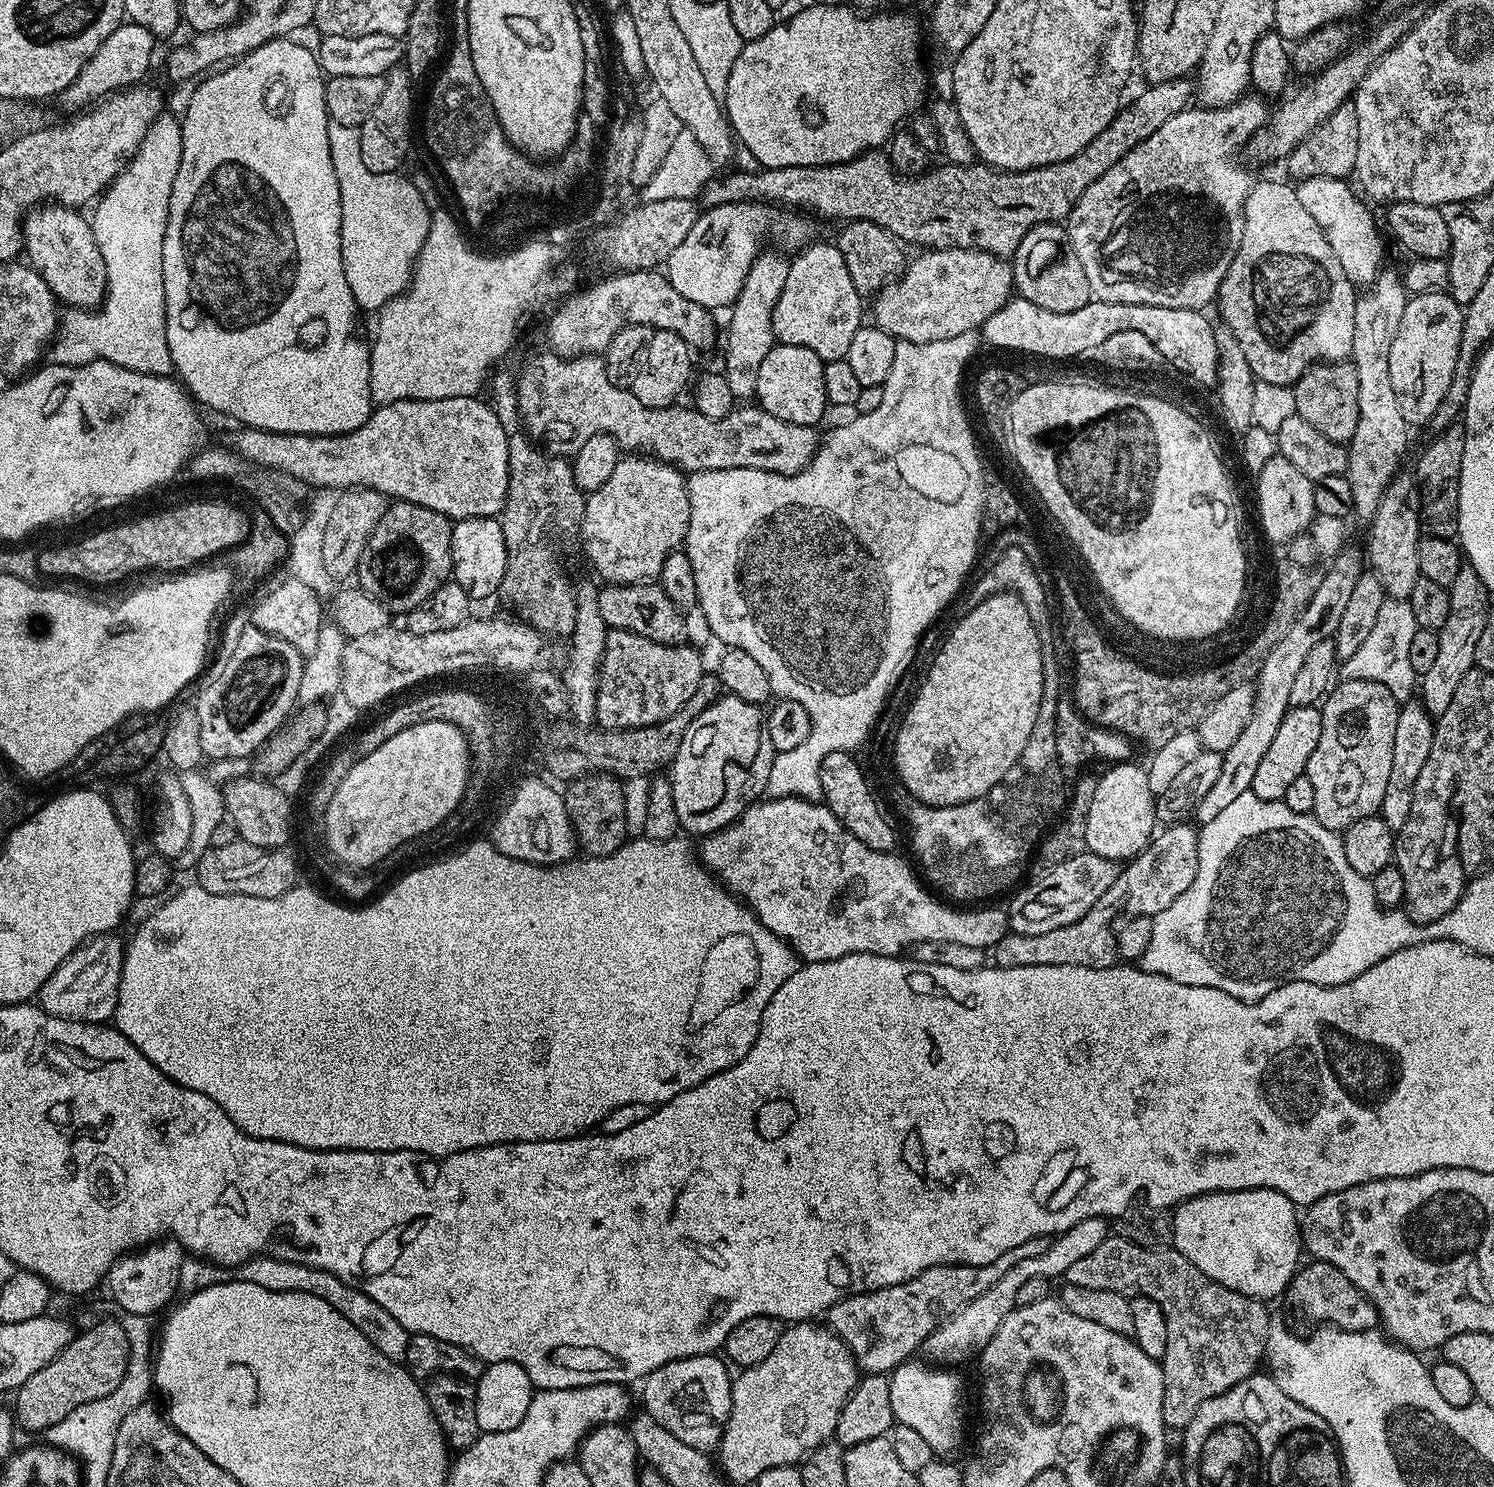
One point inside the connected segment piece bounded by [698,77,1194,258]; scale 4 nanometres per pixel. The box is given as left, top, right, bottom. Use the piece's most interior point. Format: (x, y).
(977, 206)

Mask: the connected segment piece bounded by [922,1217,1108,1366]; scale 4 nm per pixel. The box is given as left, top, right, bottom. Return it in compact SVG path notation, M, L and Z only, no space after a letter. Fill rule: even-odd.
M1103 1217L1083 1219L1070 1230L1059 1233L1049 1243L1046 1254L1042 1254L1038 1258L1022 1258L1022 1262L1018 1262L1018 1266L1010 1266L1010 1270L1006 1270L1006 1274L1002 1274L1002 1278L998 1282L994 1282L994 1286L990 1286L990 1290L986 1290L986 1294L978 1294L978 1298L974 1298L974 1302L962 1306L962 1310L958 1310L958 1314L951 1316L945 1324L939 1324L924 1339L923 1355L928 1355L929 1357L925 1357L933 1365L956 1366L959 1360L966 1359L972 1351L975 1353L981 1346L988 1344L990 1338L994 1338L998 1326L1002 1326L1006 1314L1010 1314L1016 1307L1018 1286L1022 1286L1022 1282L1027 1282L1030 1278L1039 1276L1063 1277L1064 1272L1070 1270L1070 1266L1074 1266L1074 1262L1086 1258L1087 1254L1090 1254L1095 1247L1101 1245L1108 1235L1106 1224L1107 1221Z

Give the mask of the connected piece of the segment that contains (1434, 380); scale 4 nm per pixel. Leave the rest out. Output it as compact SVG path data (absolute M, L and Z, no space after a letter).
M1447 291L1418 294L1402 310L1402 323L1390 345L1390 383L1398 397L1402 418L1410 426L1427 425L1434 418L1458 366L1462 346L1464 308Z

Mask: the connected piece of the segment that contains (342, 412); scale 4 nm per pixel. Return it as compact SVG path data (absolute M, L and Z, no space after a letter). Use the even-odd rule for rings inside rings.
M292 38L271 40L262 46L258 46L254 51L247 52L239 60L205 75L195 85L197 88L193 90L192 97L188 100L188 109L184 112L184 125L180 128L180 145L178 145L180 165L178 166L178 174L174 178L174 190L170 190L166 238L163 242L162 276L166 286L166 340L170 342L170 356L175 375L180 383L192 393L192 399L196 401L197 405L203 406L205 409L207 409L206 407L213 408L214 411L221 412L224 416L233 416L234 419L240 420L236 422L250 428L261 428L271 432L306 434L307 436L338 436L341 432L352 432L358 426L362 426L368 421L368 416L372 413L374 401L370 394L370 348L366 340L363 340L356 333L356 315L358 315L356 299L350 290L350 282L346 282L346 270L342 266L342 246L340 245L338 231L338 189L334 166L330 162L328 153L328 126L330 121L328 119L328 107L324 101L326 77L320 71L317 53L313 49L311 52L304 44L295 44L294 41L295 39Z

